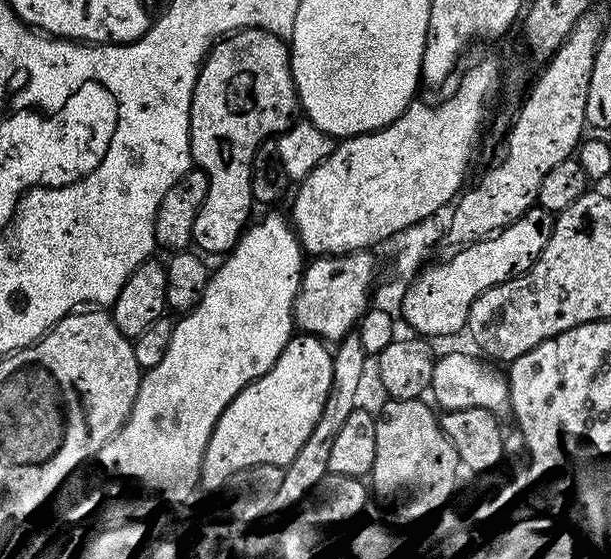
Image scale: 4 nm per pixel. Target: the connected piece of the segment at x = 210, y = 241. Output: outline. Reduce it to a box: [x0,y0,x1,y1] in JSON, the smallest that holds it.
[190,28,299,258]

